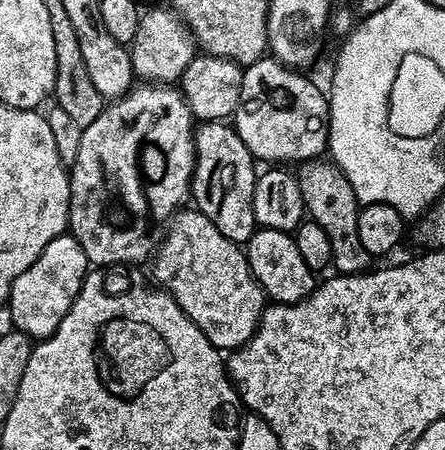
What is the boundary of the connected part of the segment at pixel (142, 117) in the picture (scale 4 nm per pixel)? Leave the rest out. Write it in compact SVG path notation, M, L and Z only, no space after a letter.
M138 83L130 88L126 96L116 97L112 102L106 103L105 109L87 126L81 130L79 138L79 154L75 154L75 162L69 174L69 226L68 231L83 246L83 254L87 254L90 265L93 266L141 266L141 264L154 255L155 246L160 245L161 237L167 225L177 215L184 200L191 196L193 183L193 133L195 121L187 102L182 98L176 87L167 84Z

